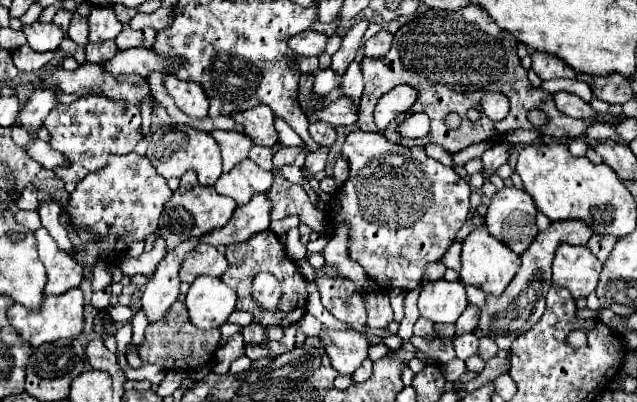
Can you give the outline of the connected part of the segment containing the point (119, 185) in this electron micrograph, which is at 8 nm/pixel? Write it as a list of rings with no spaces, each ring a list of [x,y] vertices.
[[[136,153],[110,155],[106,167],[84,177],[70,193],[70,201],[66,205],[68,223],[88,233],[102,235],[102,239],[96,243],[86,243],[78,249],[74,247],[72,259],[76,259],[86,269],[94,269],[98,261],[120,261],[118,257],[126,255],[132,241],[144,241],[146,235],[156,233],[158,217],[170,197],[172,191],[166,179],[156,173],[146,157],[140,157]]]

